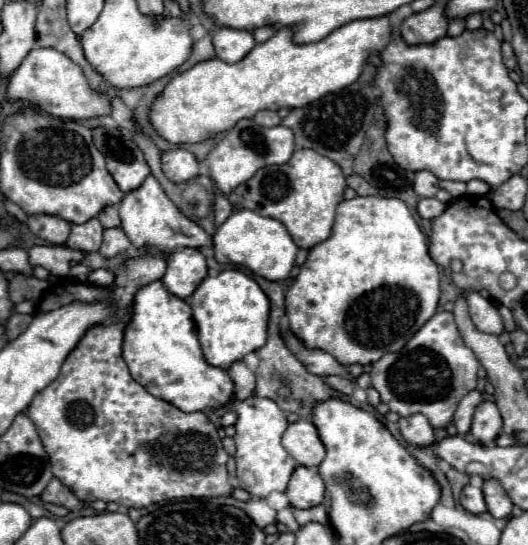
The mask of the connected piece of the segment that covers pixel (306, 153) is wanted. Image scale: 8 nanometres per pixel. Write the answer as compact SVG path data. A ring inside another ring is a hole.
M295 150L289 162L257 170L251 180L235 188L229 202L235 210L247 208L279 220L299 248L311 250L315 244L329 238L335 222L335 208L343 200L345 188L345 176L335 162L313 150Z

